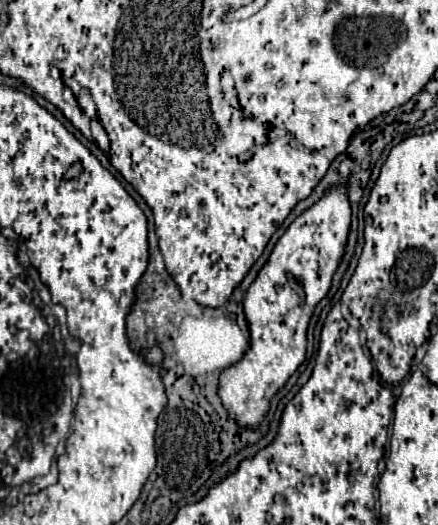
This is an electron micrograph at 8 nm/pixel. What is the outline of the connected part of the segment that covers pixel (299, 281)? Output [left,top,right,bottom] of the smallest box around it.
[219,184,351,430]

